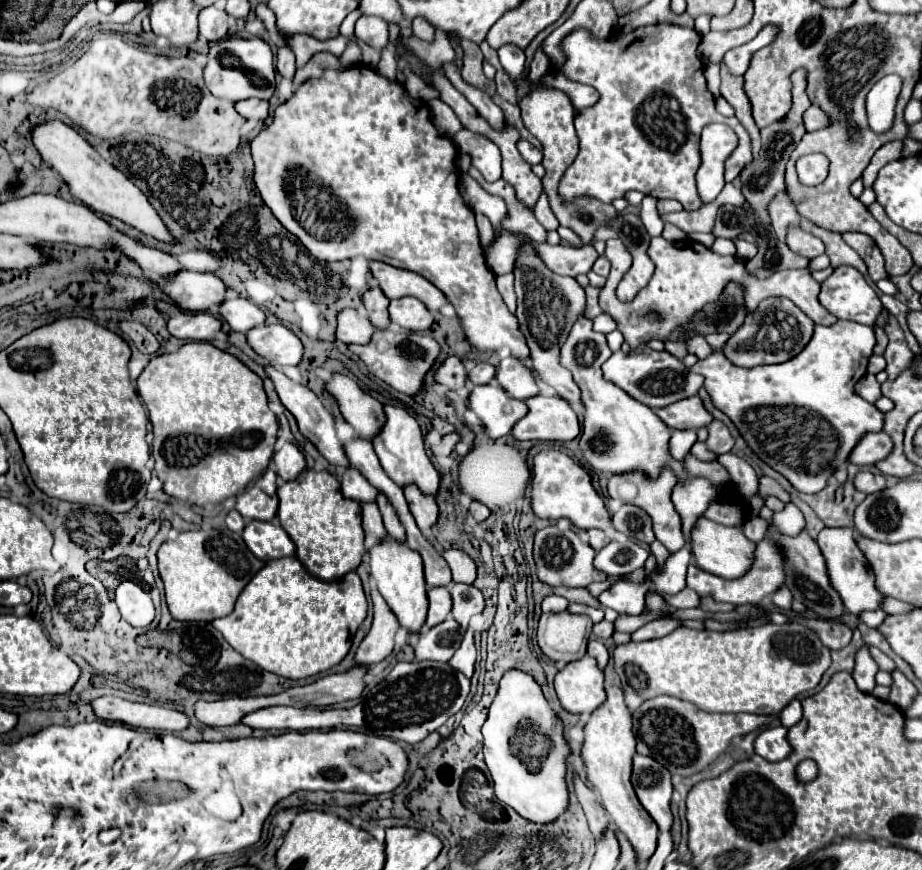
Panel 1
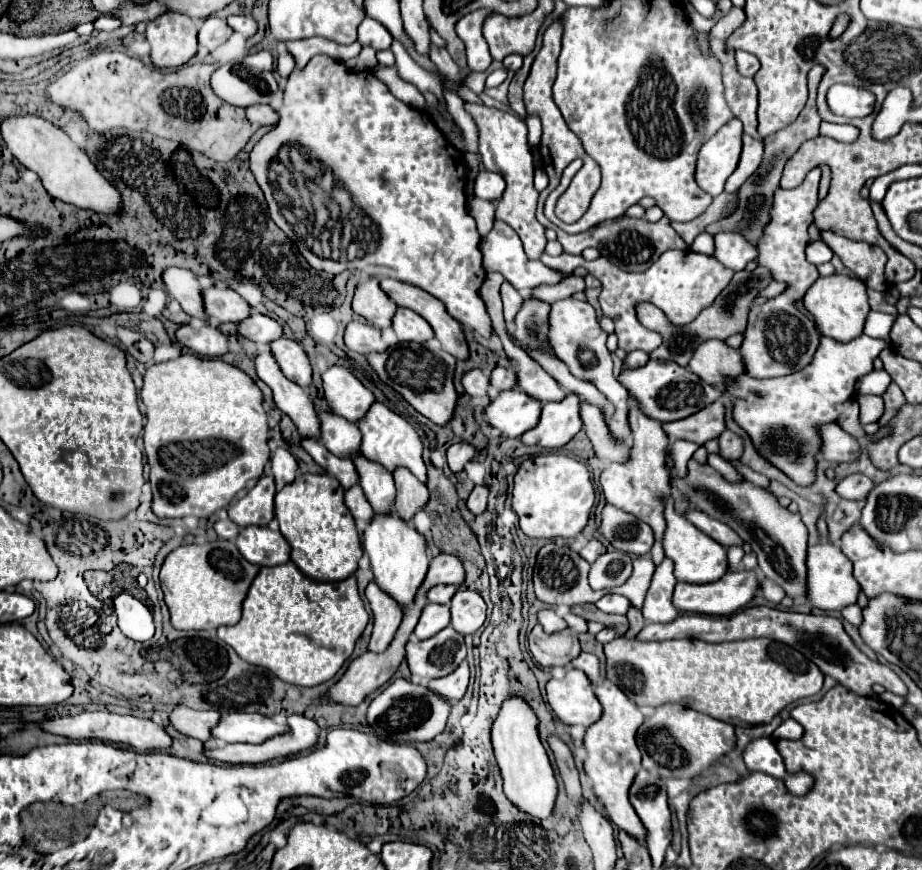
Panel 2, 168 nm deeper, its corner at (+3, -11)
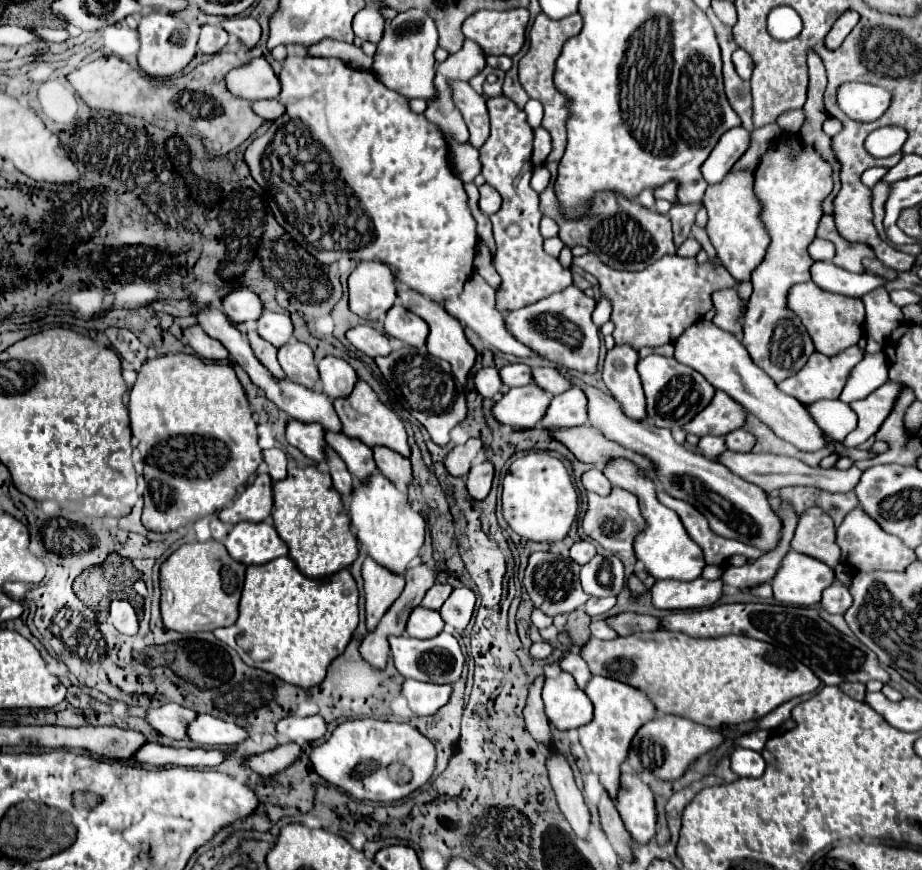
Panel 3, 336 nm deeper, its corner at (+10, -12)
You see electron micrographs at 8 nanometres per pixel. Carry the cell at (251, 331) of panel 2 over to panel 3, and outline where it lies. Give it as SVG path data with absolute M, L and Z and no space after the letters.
M264 312L262 318L256 324L256 332L264 340L268 340L276 348L280 348L282 344L286 344L294 336L294 324L292 324L292 320L290 320L288 314Z

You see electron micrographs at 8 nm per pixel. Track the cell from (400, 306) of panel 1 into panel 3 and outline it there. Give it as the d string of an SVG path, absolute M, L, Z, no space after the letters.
M398 302L388 310L384 326L386 326L388 336L394 336L414 348L420 348L426 344L428 324Z

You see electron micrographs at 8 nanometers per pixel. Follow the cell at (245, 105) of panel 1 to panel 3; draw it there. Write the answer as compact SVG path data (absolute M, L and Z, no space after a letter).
M258 100L252 104L252 108L256 108L256 114L262 114L264 120L276 120L284 114L284 106L278 100Z

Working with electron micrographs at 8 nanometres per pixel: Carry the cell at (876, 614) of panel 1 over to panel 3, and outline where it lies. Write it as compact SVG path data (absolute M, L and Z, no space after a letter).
M838 578L832 582L832 586L828 586L822 592L820 606L830 614L842 614L844 610L848 610L850 604L852 604L852 596L850 596L848 588Z

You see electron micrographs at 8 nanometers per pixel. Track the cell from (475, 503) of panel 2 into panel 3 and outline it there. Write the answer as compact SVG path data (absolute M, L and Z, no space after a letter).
M476 462L466 476L466 486L472 498L486 498L490 488L492 488L492 478L494 478L494 466L492 462Z

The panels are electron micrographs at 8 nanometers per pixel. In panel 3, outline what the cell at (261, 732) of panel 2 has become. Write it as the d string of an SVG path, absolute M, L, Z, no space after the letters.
M196 714L196 718L186 726L186 736L190 742L196 744L238 744L244 738L248 738L246 730L240 726L234 726L232 722L224 722L220 718L214 718L210 714Z

